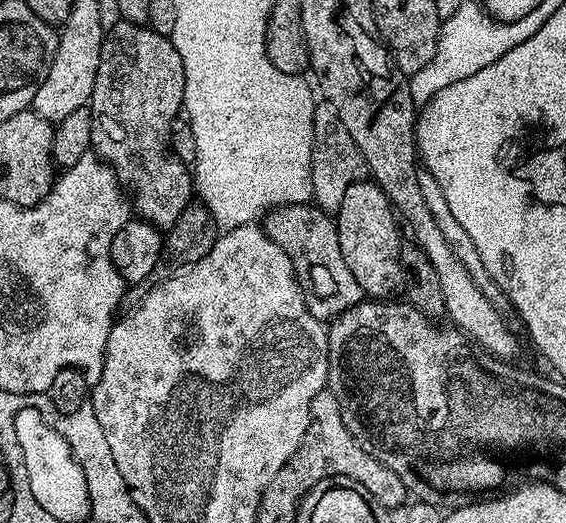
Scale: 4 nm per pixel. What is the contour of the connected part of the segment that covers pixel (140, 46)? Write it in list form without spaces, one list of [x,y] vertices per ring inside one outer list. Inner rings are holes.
[[[142,23],[111,24],[90,100],[92,146],[127,187],[135,214],[161,229],[172,227],[194,199],[193,172],[170,147],[170,129],[183,105],[184,70],[171,38]]]

